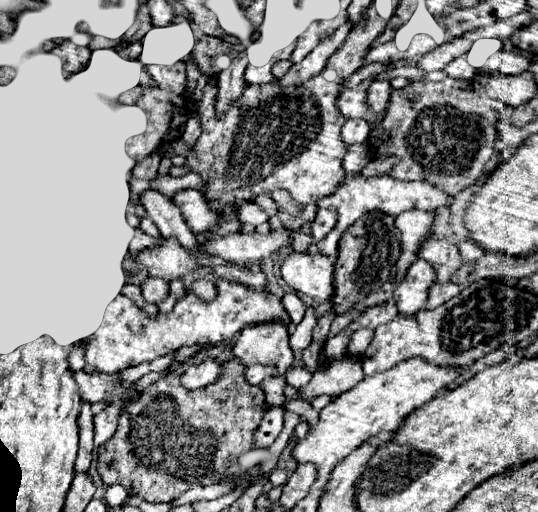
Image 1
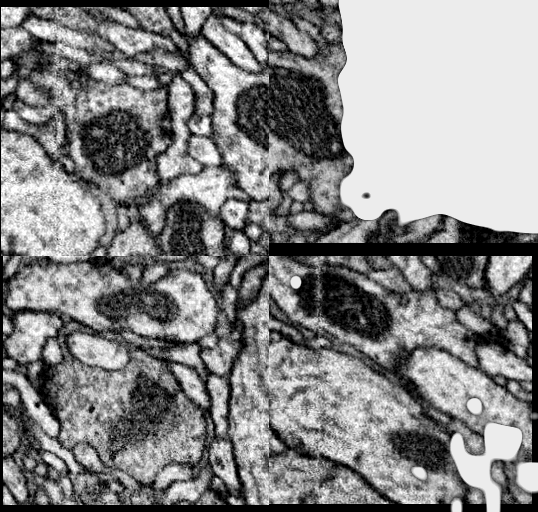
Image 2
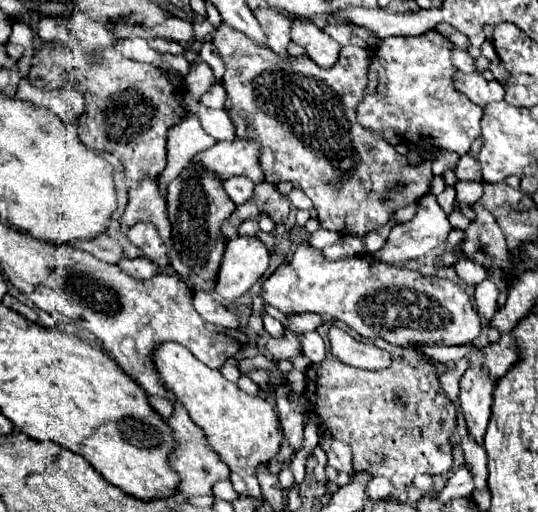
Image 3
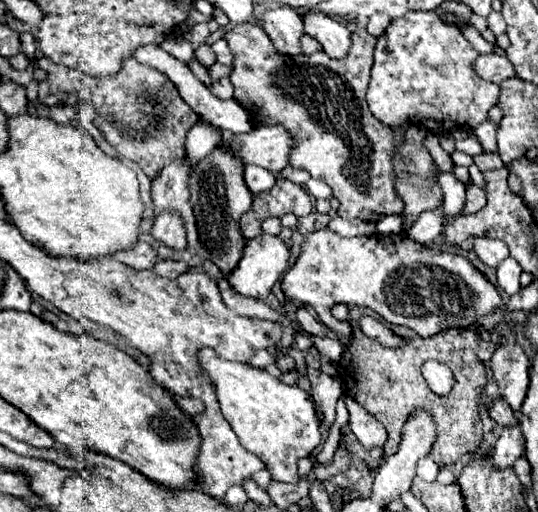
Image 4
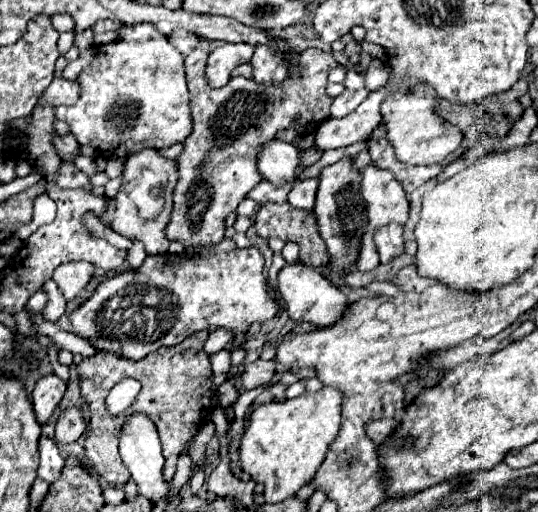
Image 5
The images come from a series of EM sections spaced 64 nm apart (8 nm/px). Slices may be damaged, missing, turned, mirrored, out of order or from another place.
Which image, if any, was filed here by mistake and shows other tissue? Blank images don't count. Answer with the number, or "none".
none

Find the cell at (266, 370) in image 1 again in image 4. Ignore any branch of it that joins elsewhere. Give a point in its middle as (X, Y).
(423, 288)

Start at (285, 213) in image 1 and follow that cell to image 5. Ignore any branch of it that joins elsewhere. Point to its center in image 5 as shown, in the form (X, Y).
(278, 220)

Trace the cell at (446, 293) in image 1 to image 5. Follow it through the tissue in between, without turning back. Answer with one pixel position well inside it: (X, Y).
(379, 289)

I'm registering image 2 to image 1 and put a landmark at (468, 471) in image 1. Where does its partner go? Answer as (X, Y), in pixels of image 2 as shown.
(366, 457)

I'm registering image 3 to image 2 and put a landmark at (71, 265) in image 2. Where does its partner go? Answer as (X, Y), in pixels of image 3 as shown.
(339, 265)

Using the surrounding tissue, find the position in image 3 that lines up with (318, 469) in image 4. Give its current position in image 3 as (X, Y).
(279, 480)

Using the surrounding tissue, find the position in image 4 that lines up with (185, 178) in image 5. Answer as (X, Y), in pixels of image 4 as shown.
(377, 157)

